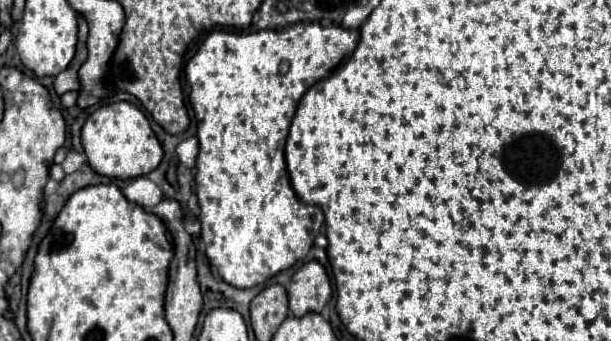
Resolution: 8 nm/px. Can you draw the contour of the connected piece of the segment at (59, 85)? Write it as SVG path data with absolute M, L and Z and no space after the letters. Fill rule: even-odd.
M78 16L78 24L80 24L80 32L78 32L78 44L76 44L76 56L70 62L70 66L58 74L54 78L54 90L58 92L58 96L62 96L68 90L78 90L80 88L80 80L78 80L78 68L82 66L82 62L86 60L86 36L88 36L88 26L86 20L82 16Z

